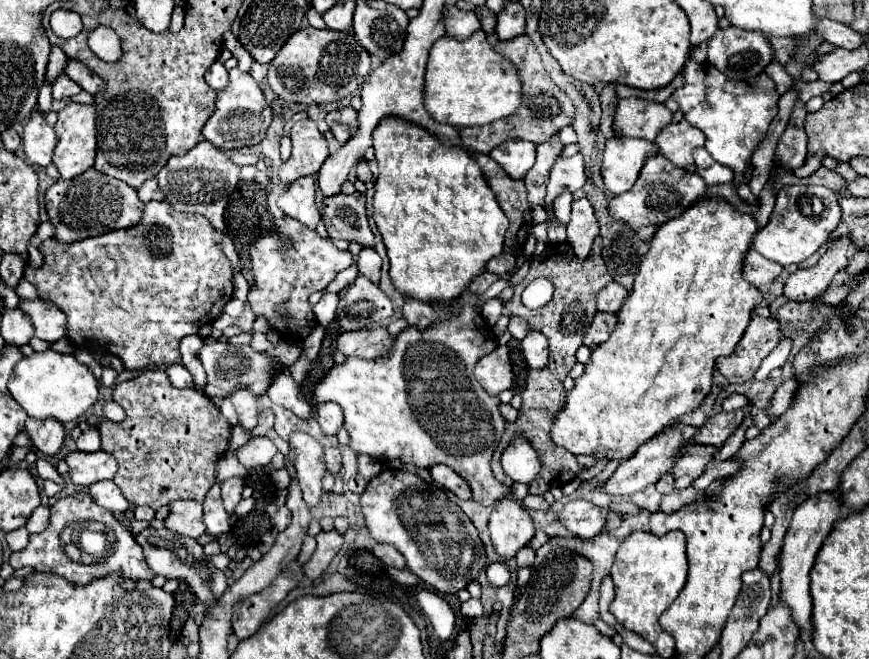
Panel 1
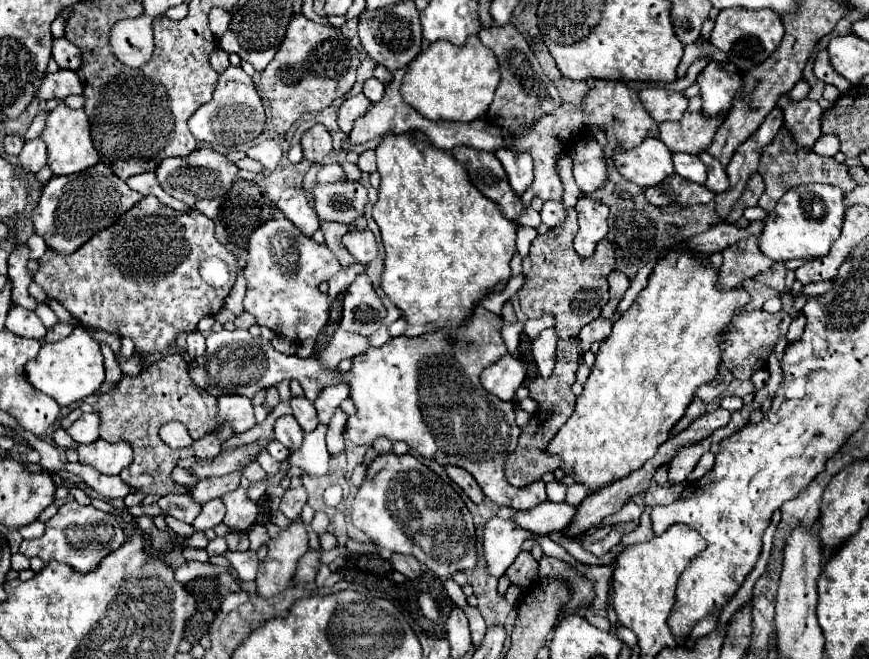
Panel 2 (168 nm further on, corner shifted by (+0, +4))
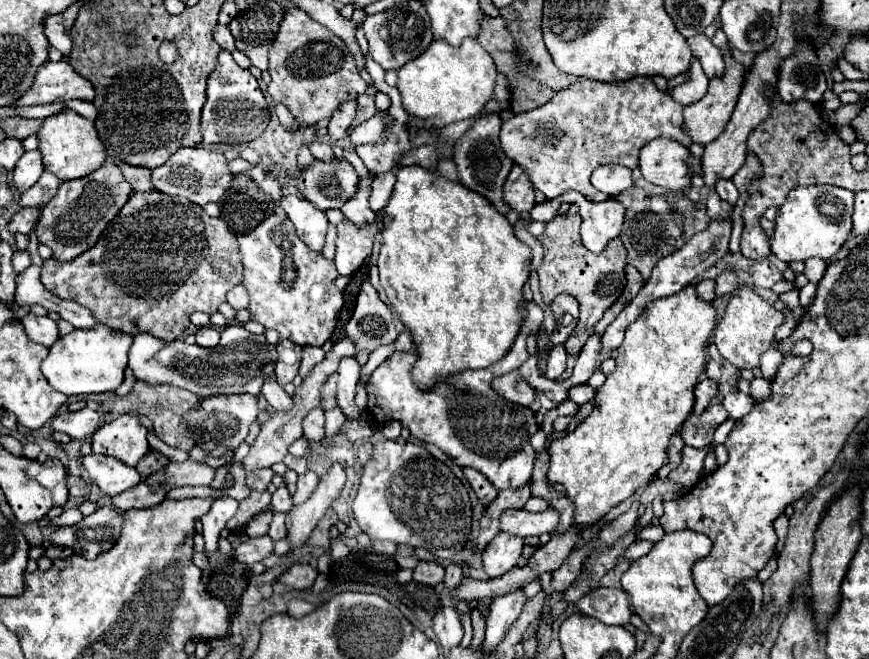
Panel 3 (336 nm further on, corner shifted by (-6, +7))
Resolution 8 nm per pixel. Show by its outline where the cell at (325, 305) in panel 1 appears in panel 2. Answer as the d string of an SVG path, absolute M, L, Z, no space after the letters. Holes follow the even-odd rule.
M354 265L354 267L348 267L348 269L342 269L338 275L334 275L330 281L328 281L328 285L330 285L330 289L328 289L328 297L330 299L336 299L342 291L346 291L348 289L348 285L354 281L354 277L360 273L364 269L364 265Z

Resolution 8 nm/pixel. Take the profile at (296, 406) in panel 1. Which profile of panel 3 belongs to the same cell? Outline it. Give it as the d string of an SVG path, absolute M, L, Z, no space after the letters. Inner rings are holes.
M322 408L310 410L308 416L302 420L302 428L304 428L304 438L320 442L324 438L324 410Z

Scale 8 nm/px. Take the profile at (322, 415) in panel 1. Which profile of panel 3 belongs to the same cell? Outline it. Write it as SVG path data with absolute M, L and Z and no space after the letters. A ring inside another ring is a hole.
M332 374L326 382L324 382L324 386L320 388L320 400L322 400L322 408L324 410L330 410L330 408L334 408L338 402L336 402L336 382L338 382L338 374Z

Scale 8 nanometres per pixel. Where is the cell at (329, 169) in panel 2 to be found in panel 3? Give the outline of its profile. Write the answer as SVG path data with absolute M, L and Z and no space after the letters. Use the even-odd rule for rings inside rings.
M312 142L312 144L310 144L310 152L312 152L316 158L320 158L320 160L328 160L328 158L334 156L330 144L322 144L322 142Z

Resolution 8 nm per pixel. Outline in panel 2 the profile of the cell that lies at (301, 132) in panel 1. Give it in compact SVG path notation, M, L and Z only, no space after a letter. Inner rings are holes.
M314 125L310 127L302 139L300 139L300 145L302 145L302 153L304 153L304 159L308 163L322 163L324 157L332 151L332 137L330 133L326 131L324 125Z

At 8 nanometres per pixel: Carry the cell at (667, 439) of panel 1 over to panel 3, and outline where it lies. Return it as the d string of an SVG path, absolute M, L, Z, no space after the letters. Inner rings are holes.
M702 376L702 380L698 382L696 386L696 404L694 404L694 414L702 414L708 406L710 406L710 400L718 394L718 382L712 380L712 378L706 378Z

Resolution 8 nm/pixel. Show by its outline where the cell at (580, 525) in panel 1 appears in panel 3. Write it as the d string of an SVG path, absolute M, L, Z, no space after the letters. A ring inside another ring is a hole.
M548 508L544 512L532 514L526 510L506 510L500 516L500 530L526 538L526 536L540 536L544 532L552 532L558 524L558 512Z

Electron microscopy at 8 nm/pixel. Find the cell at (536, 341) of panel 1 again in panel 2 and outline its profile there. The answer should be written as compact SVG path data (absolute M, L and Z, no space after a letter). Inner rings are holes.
M544 329L534 341L532 341L532 357L536 361L536 367L542 377L550 377L554 363L556 363L556 333L554 329Z

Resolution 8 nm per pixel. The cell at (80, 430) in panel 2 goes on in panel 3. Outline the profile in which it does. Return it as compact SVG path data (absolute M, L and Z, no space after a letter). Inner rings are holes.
M82 408L78 412L62 412L58 418L52 420L51 428L54 431L64 432L74 440L88 438L100 426L100 414L90 408Z

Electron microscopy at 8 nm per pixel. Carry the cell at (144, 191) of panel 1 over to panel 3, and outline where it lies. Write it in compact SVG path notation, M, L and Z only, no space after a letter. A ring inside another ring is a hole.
M116 162L116 166L122 170L124 178L132 184L134 190L138 192L146 192L152 188L152 182L150 182L150 170L148 168L136 168L136 166L130 166L126 162Z

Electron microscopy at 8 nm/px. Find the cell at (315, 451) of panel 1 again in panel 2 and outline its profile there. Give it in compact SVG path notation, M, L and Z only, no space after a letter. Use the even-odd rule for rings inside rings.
M284 415L284 417L278 417L276 423L274 423L274 433L276 433L276 439L290 451L298 451L300 445L302 445L302 439L304 439L304 431L300 429L298 421L292 417L292 415Z

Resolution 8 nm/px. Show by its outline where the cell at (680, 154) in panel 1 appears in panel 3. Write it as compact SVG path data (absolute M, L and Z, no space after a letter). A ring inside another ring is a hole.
M730 44L722 46L720 52L722 52L722 58L726 62L724 74L710 80L710 88L708 88L708 92L706 92L706 96L702 100L698 100L698 102L694 102L690 106L684 106L684 124L686 124L686 130L692 136L692 140L698 142L698 144L702 144L702 146L708 144L708 142L712 142L714 138L718 138L720 132L724 130L724 126L728 124L728 120L730 120L730 116L734 112L734 106L738 102L738 96L740 96L740 90L742 90L742 84L744 84L744 74L746 74L746 66L740 64L740 62L736 62L732 58Z

